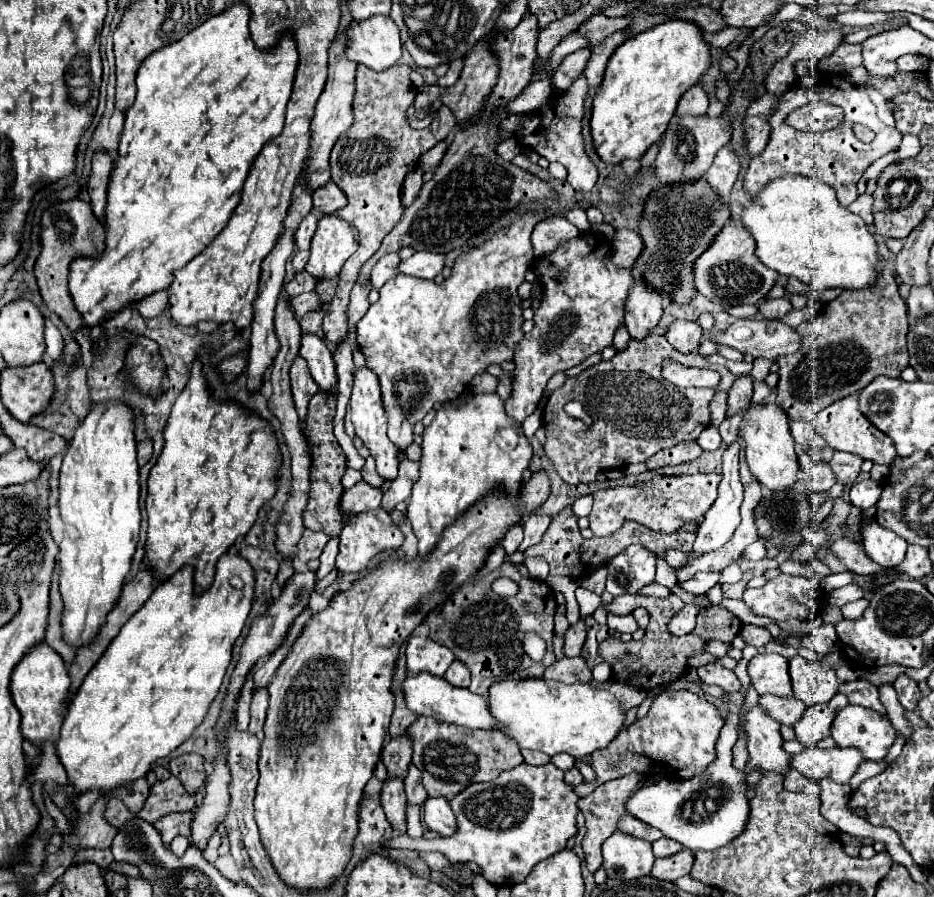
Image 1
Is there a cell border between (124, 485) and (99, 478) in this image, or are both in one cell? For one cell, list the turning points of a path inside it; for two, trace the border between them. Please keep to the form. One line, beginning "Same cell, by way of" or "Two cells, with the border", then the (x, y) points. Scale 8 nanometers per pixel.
Same cell, by way of (112, 476)

